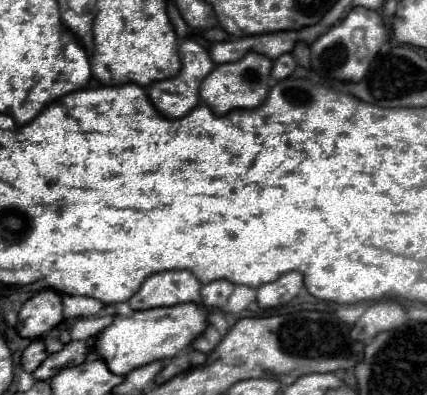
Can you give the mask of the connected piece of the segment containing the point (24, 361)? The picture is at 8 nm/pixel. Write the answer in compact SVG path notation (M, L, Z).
M35 339L21 355L21 365L27 373L33 373L43 361L47 359L47 353L45 353L45 345L41 339Z

